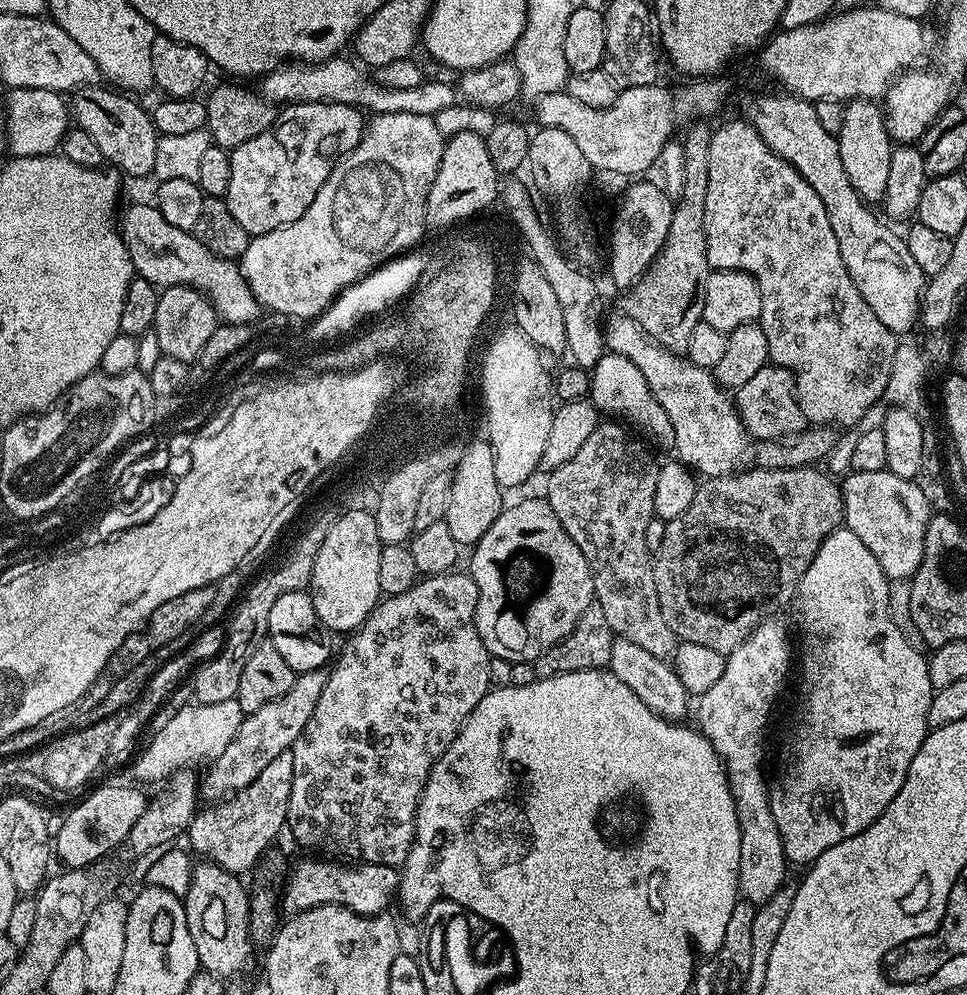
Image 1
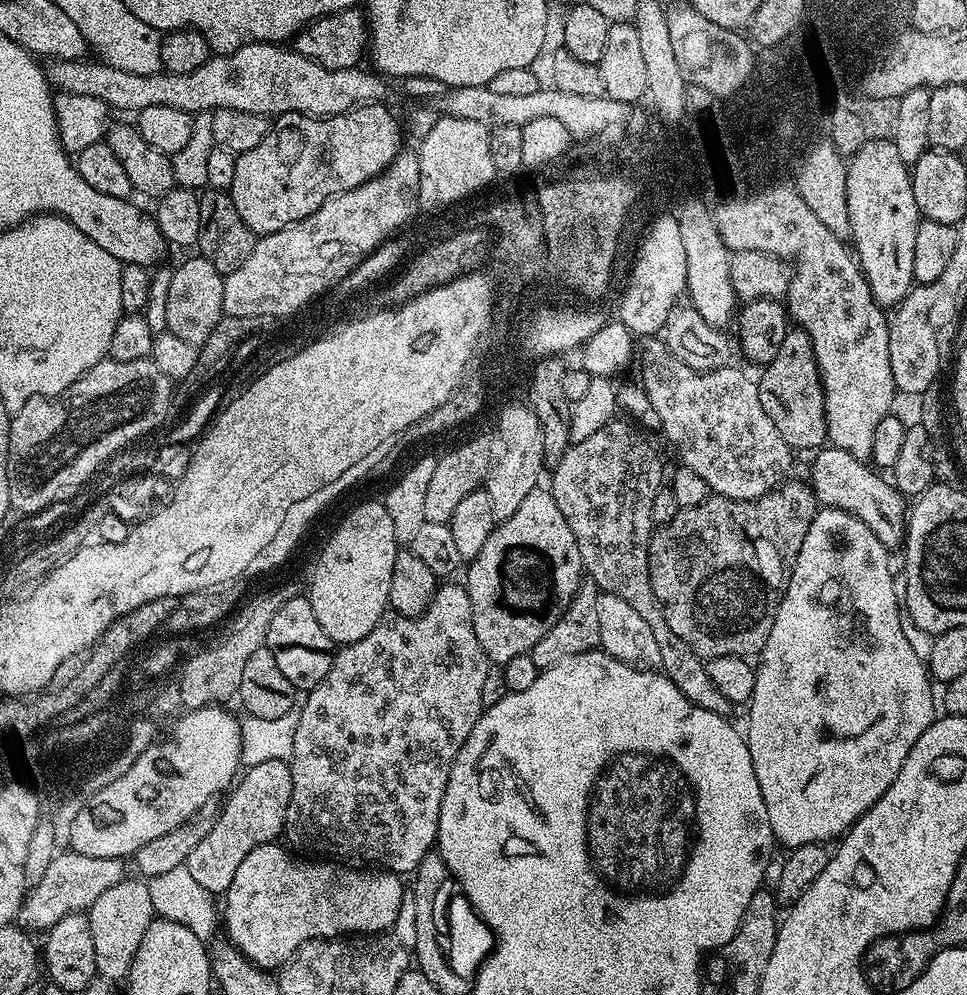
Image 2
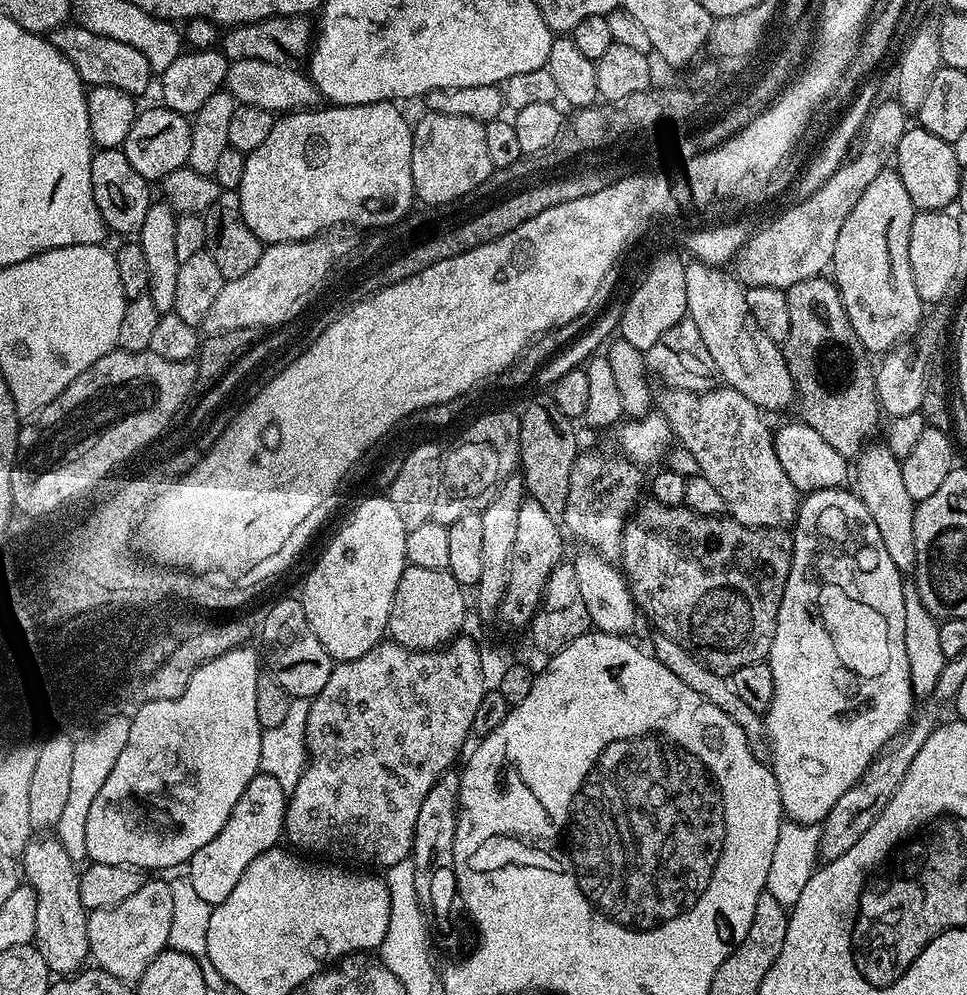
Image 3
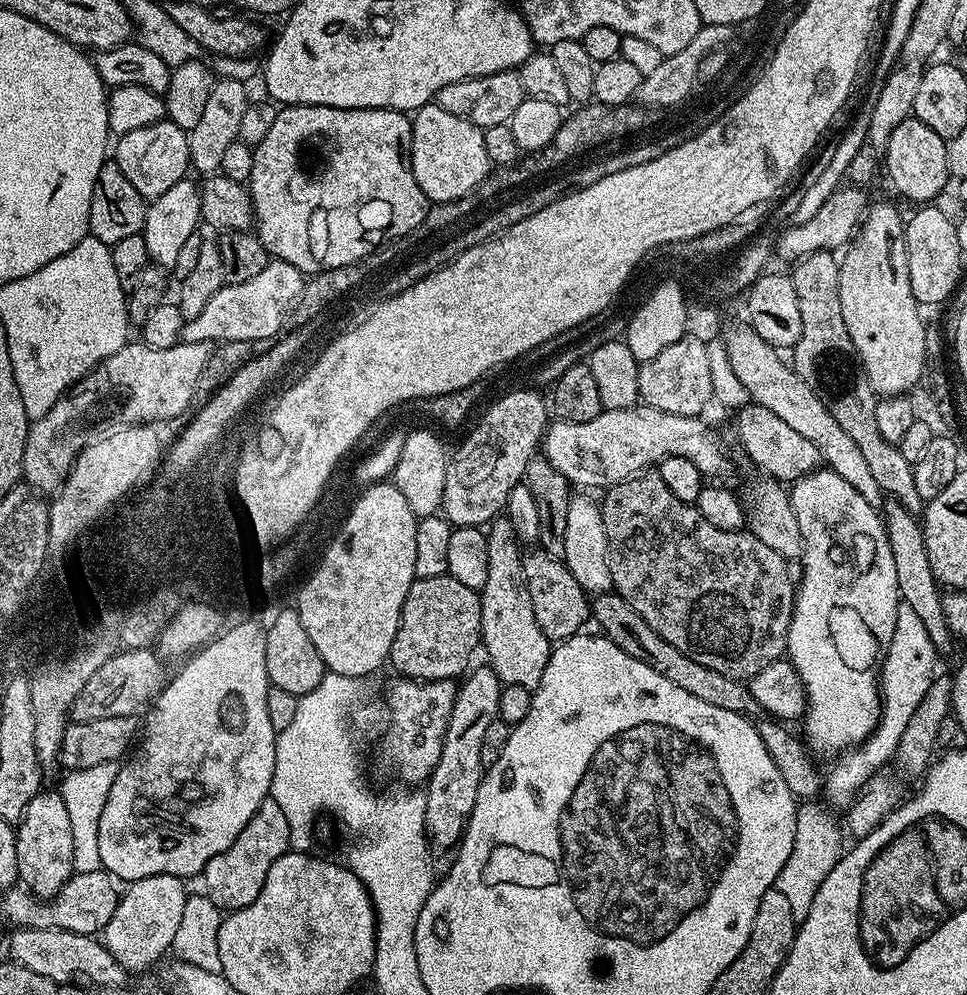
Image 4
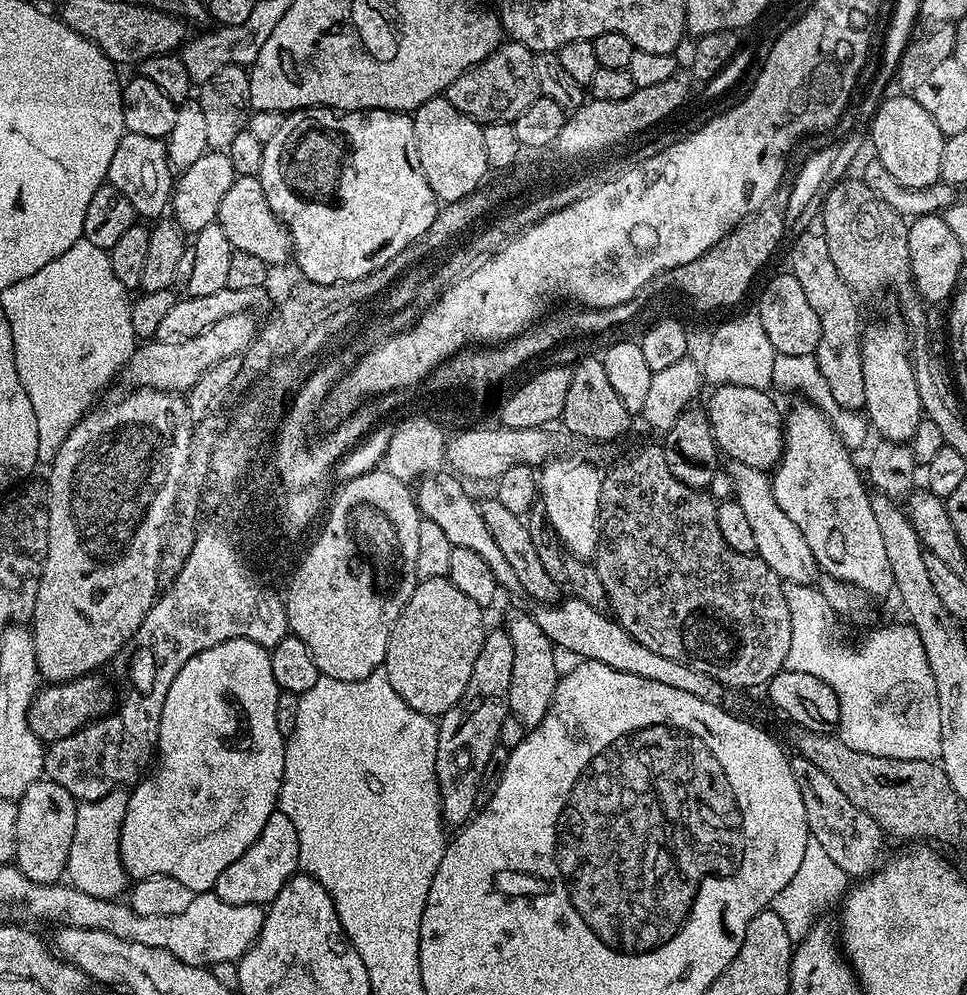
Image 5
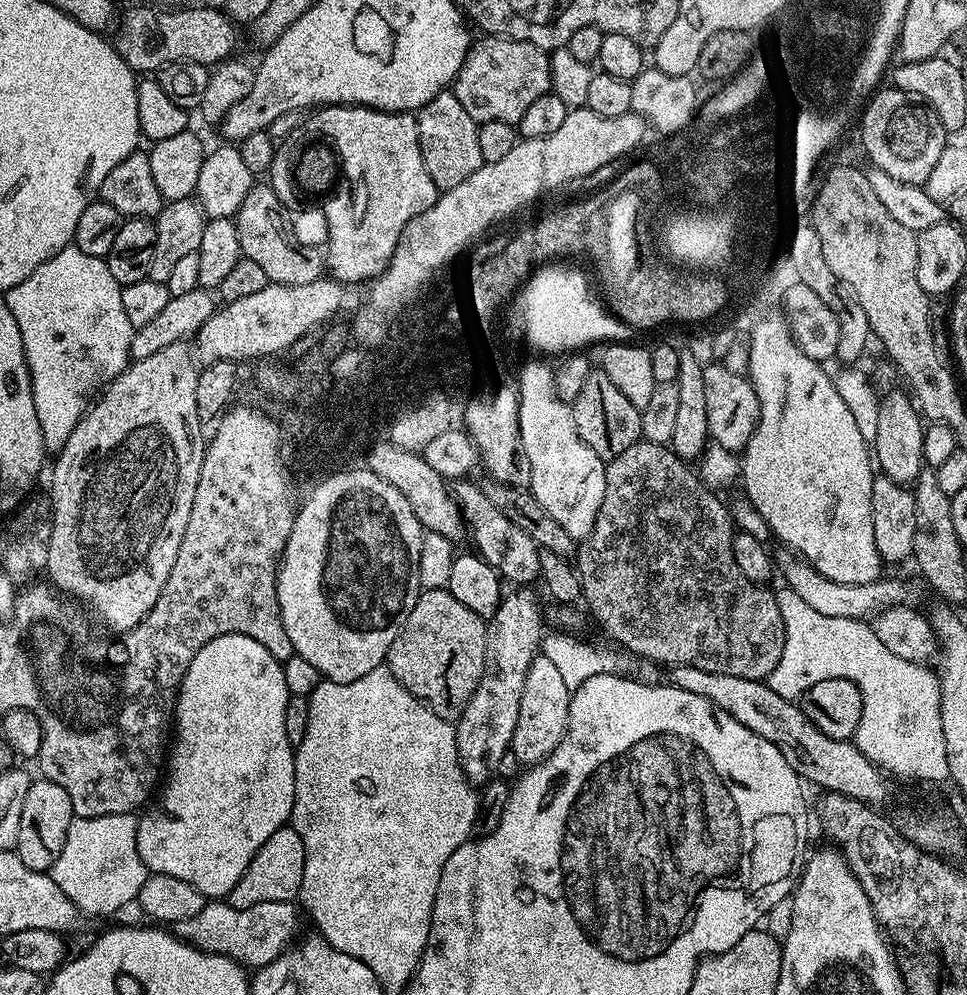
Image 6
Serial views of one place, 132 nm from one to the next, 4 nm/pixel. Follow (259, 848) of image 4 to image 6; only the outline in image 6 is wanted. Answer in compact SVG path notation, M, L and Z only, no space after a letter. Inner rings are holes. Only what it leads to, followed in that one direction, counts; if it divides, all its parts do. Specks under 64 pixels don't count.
M290 826L274 830L274 834L266 838L262 850L254 854L250 866L246 866L234 890L230 890L226 903L235 908L245 908L246 906L258 906L258 902L295 901L300 894L302 870L305 866L306 850L302 846L302 838L298 838L298 834Z

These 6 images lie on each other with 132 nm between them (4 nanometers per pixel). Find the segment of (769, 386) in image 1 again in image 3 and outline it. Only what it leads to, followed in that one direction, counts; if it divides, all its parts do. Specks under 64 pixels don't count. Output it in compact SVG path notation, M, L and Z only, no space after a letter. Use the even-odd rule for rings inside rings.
M821 274L814 278L806 278L802 282L794 282L794 286L786 289L788 293L788 305L790 306L790 334L784 339L782 351L784 353L784 361L790 370L790 378L796 387L796 399L794 408L800 411L799 419L814 430L818 430L818 434L822 434L822 438L826 438L826 442L830 442L830 446L834 446L834 450L838 450L838 454L842 454L845 458L855 458L864 451L868 435L872 432L872 427L876 424L876 412L878 416L878 401L876 398L876 374L874 364L871 364L870 354L862 346L862 342L858 338L858 334L854 334L854 326L850 326L850 318L844 309L844 303L840 297L840 292L836 288L835 283L827 275ZM828 360L832 364L836 364L836 372L828 373Z

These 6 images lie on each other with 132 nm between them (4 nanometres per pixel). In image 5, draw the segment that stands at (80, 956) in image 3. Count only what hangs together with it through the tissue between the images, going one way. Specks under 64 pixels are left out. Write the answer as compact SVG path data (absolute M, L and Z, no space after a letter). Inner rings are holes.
M47 778L36 780L18 801L18 846L15 867L30 882L54 884L65 875L70 854L70 842L74 838L77 800L70 790L62 790L58 782Z

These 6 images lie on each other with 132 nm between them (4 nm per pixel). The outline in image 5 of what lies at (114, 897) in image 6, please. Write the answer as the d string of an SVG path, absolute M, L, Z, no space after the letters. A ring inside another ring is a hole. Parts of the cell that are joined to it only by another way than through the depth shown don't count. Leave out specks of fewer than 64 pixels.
M117 790L97 800L85 800L76 805L74 838L70 842L66 876L71 887L100 900L113 899L112 884L126 880L124 864L120 861L120 831L126 818L129 793Z

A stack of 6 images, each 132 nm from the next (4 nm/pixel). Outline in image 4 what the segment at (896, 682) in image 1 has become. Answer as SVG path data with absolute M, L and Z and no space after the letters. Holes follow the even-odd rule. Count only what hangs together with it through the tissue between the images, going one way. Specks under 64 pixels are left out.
M811 472L791 485L790 495L801 530L804 577L798 580L796 603L792 606L786 659L792 663L804 687L806 711L802 725L803 735L809 736L807 747L820 756L836 758L863 745L880 723L880 667L888 644L894 638L896 611L902 602L898 574L894 574L894 554L890 554L881 513L837 472Z

